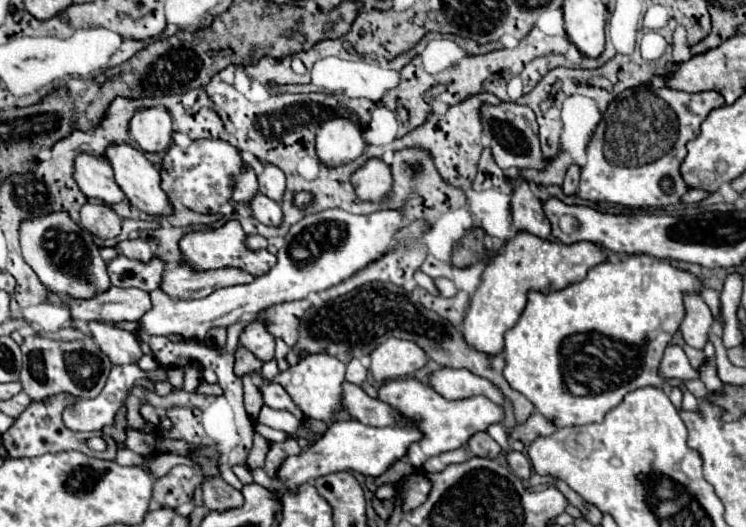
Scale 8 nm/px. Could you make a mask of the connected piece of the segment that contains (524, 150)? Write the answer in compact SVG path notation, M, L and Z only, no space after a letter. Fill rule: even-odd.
M500 103L494 107L482 109L482 123L484 135L488 137L488 145L492 149L494 161L504 171L526 171L526 169L544 169L546 159L542 157L540 143L538 143L538 123L536 115L530 107L516 105L516 103Z

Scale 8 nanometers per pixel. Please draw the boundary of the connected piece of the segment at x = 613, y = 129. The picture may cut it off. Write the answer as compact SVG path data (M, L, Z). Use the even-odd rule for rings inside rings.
M642 85L636 89L626 89L624 93L616 95L612 105L604 111L602 121L598 123L598 127L588 143L588 161L580 173L578 197L586 199L590 203L608 201L614 205L624 205L624 207L634 207L634 209L676 205L680 201L680 197L688 191L688 187L680 175L680 163L686 157L686 141L696 139L700 133L702 119L706 119L706 115L712 109L722 107L722 105L724 105L724 99L716 91L684 93L684 91L676 91L670 87L656 89L652 85ZM664 177L672 179L672 185L674 185L672 193L662 191L660 183Z

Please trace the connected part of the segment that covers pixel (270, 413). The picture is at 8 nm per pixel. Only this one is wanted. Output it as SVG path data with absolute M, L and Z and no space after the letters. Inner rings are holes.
M266 405L262 407L262 411L258 415L258 423L268 425L268 427L278 429L278 431L284 431L290 437L296 435L296 431L300 427L300 421L294 415L290 415L288 411L274 411L274 409L266 407Z

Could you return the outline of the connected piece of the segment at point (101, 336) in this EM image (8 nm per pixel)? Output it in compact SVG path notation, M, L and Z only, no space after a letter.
M88 323L88 329L102 349L110 357L112 365L134 365L142 357L140 343L130 335L130 331L112 327L108 323Z

